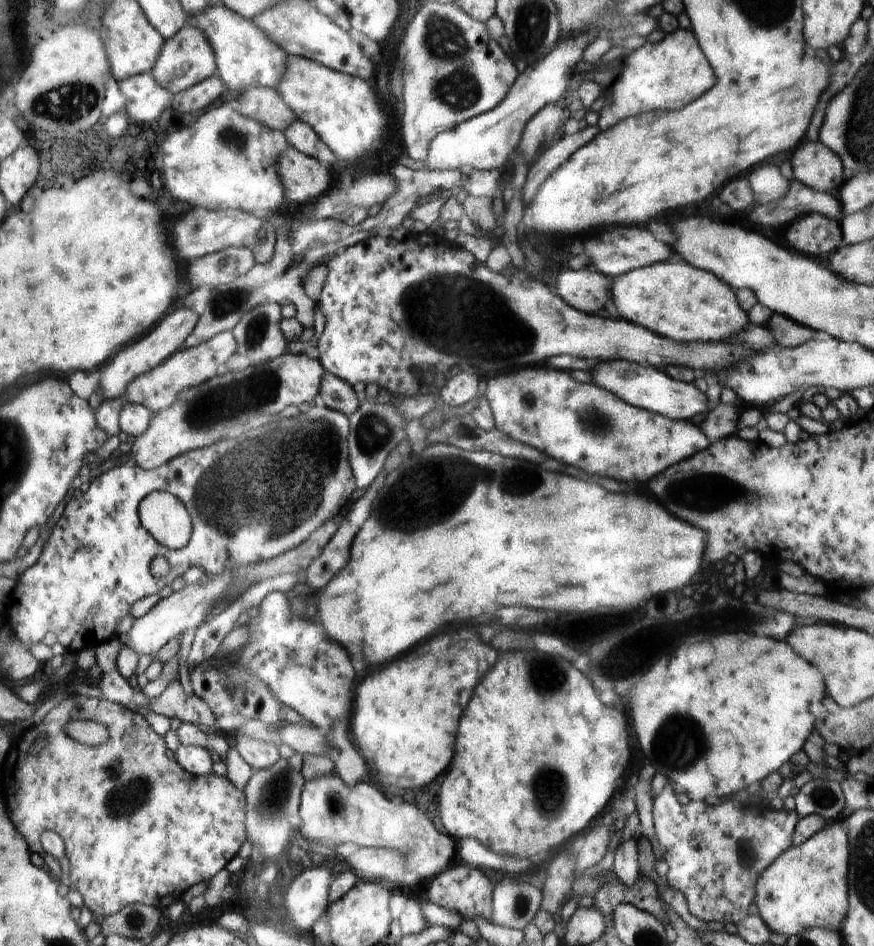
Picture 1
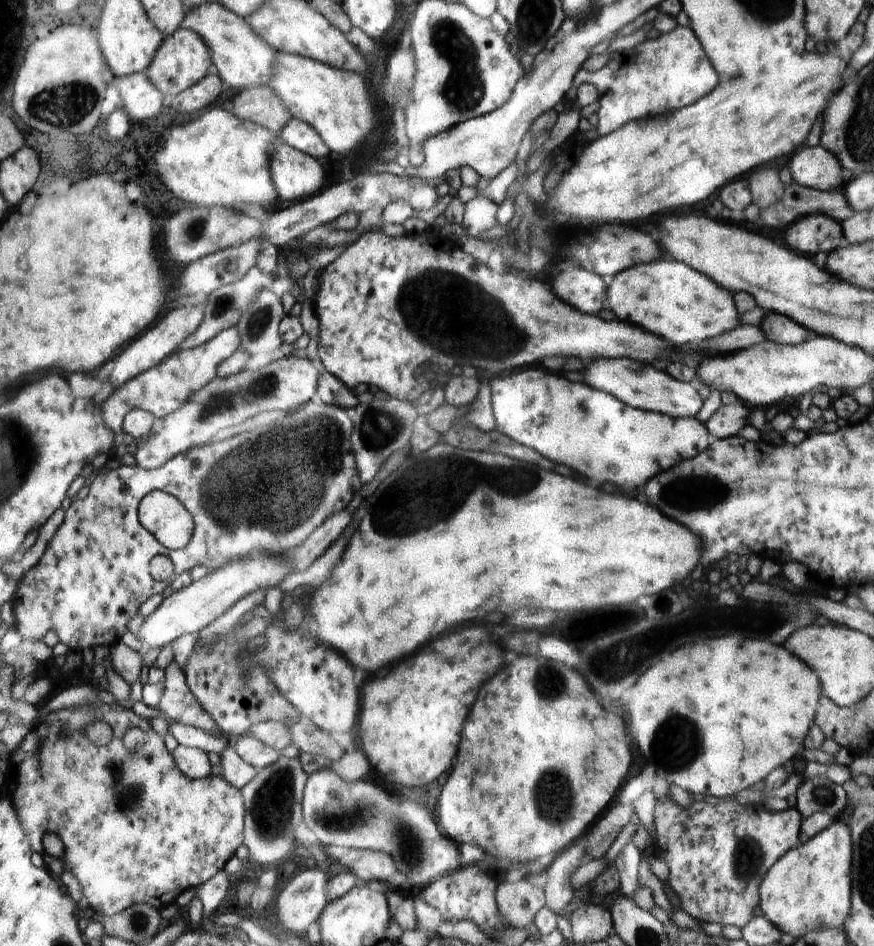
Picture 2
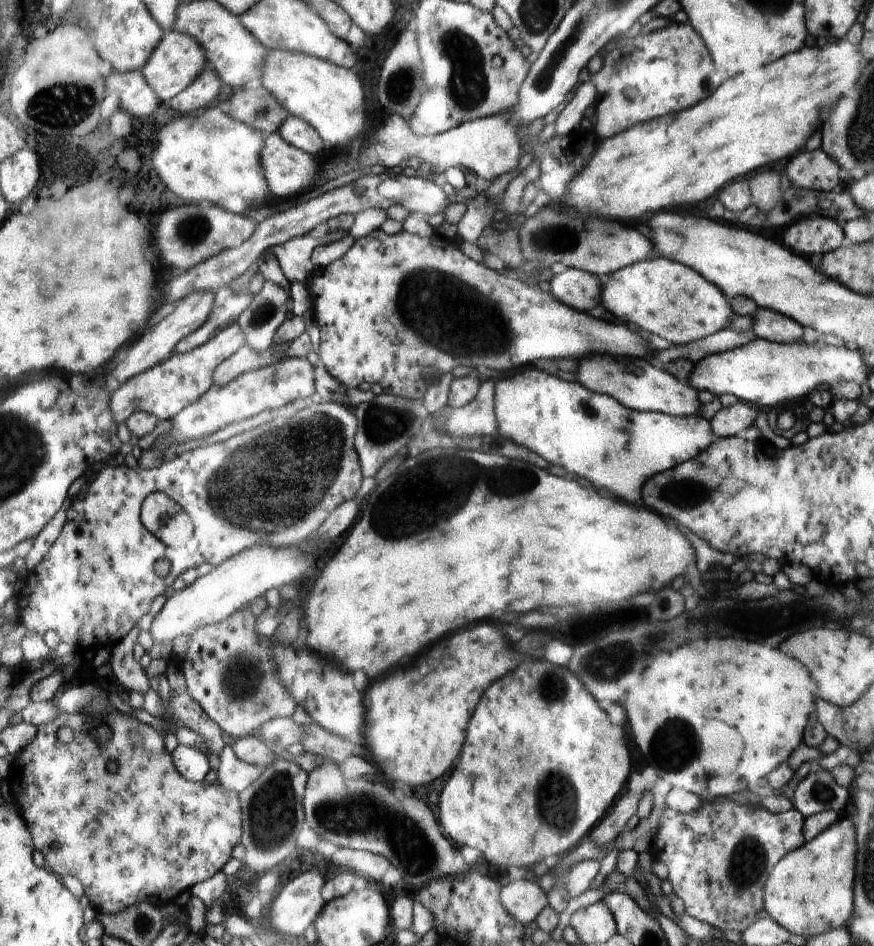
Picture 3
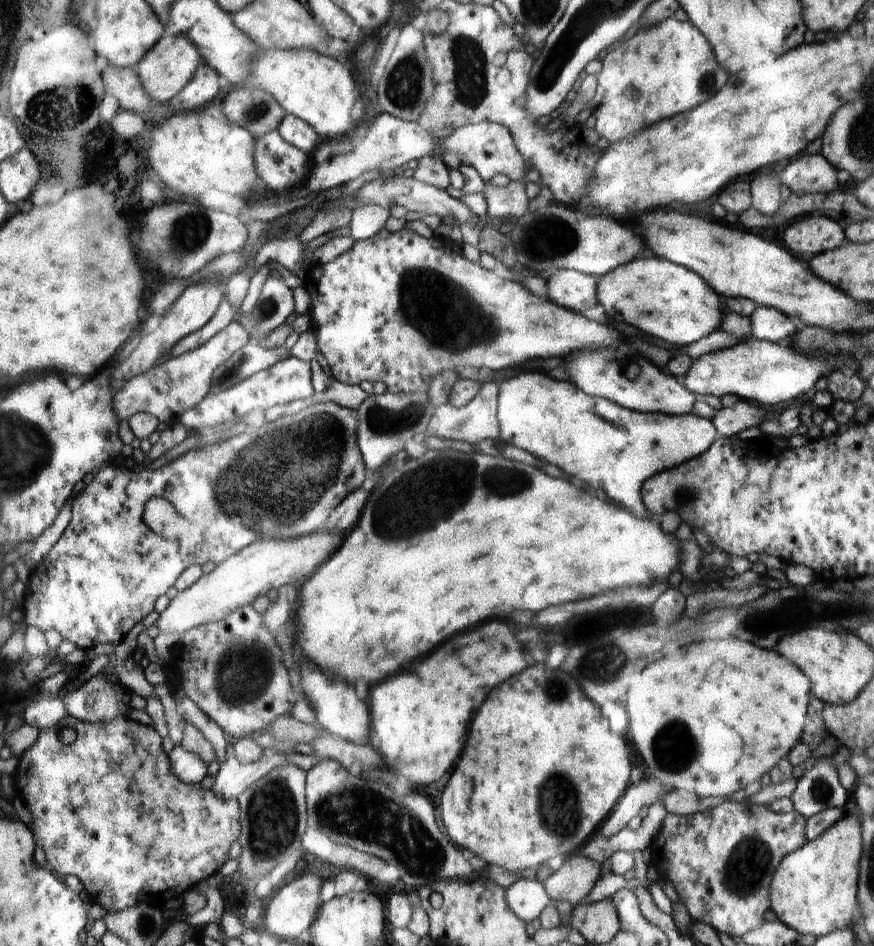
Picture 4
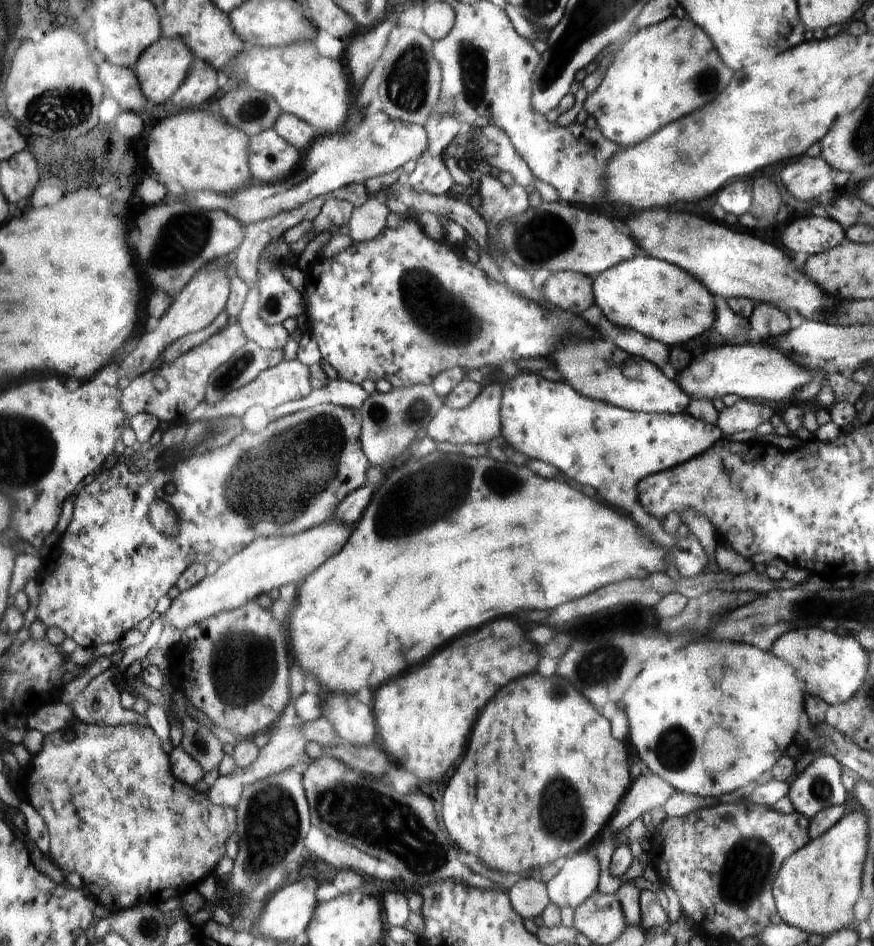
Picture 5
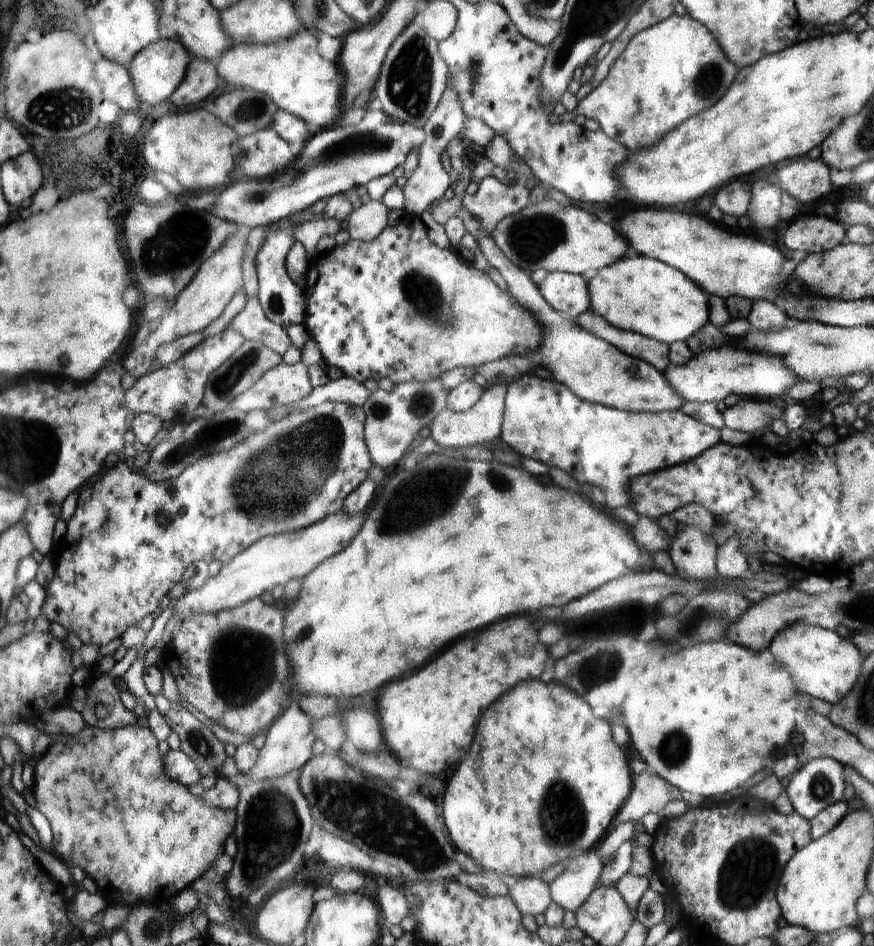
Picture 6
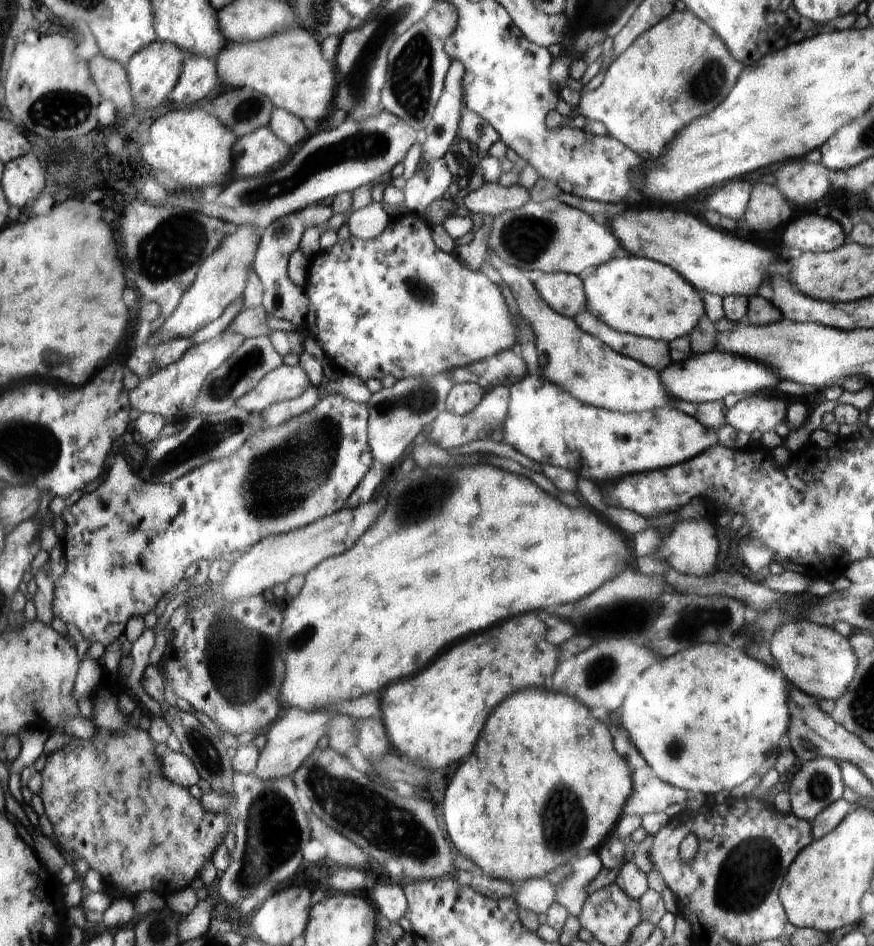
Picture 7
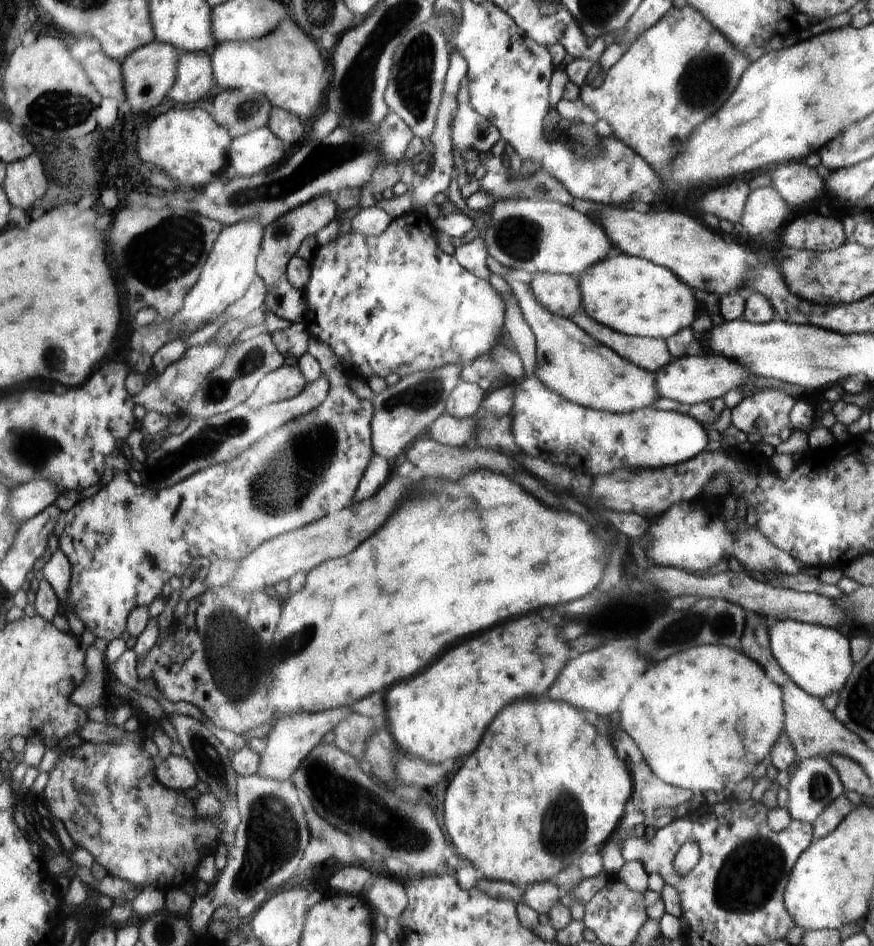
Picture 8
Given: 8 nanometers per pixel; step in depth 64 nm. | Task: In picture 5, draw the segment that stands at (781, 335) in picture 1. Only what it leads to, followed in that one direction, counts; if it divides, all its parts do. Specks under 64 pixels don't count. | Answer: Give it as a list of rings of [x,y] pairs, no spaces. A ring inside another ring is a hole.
[[[758,304],[756,312],[750,316],[749,324],[751,335],[762,342],[774,340],[790,330],[788,316],[770,304]]]

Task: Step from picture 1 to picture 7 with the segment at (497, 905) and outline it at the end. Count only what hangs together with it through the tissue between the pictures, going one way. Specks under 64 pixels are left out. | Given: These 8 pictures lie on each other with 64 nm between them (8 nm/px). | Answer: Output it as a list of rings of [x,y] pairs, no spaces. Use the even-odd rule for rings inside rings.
[[[528,879],[521,883],[514,898],[520,908],[532,910],[536,914],[545,913],[556,898],[555,886],[547,879]]]

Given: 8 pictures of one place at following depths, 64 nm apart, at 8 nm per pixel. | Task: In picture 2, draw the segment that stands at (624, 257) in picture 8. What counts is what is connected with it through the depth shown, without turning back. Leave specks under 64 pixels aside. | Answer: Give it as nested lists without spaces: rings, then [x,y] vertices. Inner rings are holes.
[[[656,260],[620,272],[620,276],[610,279],[607,298],[608,307],[620,321],[628,320],[640,328],[646,324],[648,332],[660,334],[675,347],[686,342],[701,344],[738,326],[738,312],[730,292],[676,260]]]

